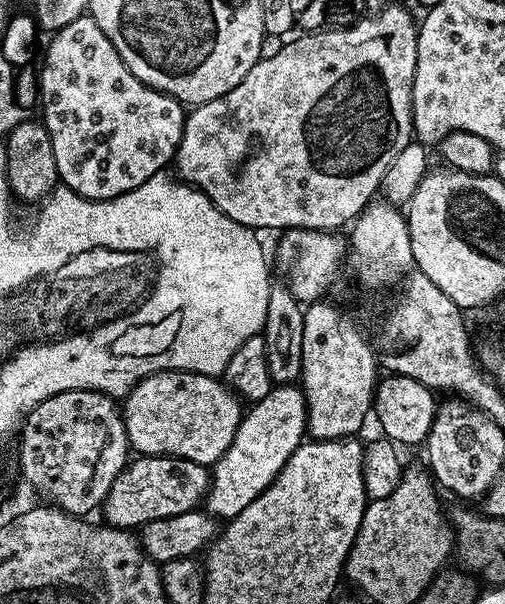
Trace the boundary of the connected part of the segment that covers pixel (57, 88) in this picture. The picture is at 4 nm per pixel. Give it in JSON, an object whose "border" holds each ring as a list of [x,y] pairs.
{"border":[[[90,20],[87,21],[87,26],[82,25],[66,26],[63,30],[57,31],[51,37],[54,39],[51,40],[50,47],[47,50],[45,47],[44,57],[40,62],[40,114],[42,110],[43,116],[41,115],[41,117],[44,119],[48,136],[52,140],[52,152],[56,152],[56,168],[61,185],[75,190],[82,198],[91,198],[93,202],[102,202],[105,198],[115,198],[144,184],[144,180],[148,180],[153,174],[163,173],[173,163],[174,154],[180,144],[182,129],[186,123],[187,111],[184,109],[183,103],[177,102],[171,94],[154,90],[136,76],[132,76],[128,64],[124,64],[124,60],[120,60],[120,52],[116,52],[112,40],[108,40],[108,36],[104,36],[104,32],[100,32],[100,28],[95,22]]]}

